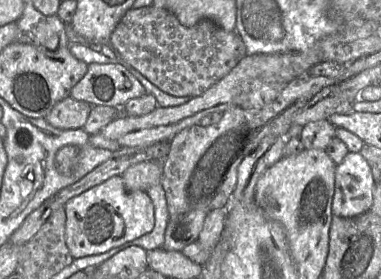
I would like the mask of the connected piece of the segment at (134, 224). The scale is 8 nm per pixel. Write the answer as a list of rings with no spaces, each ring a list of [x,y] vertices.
[[[122,176],[111,177],[105,182],[83,192],[69,200],[63,208],[66,213],[66,245],[74,259],[101,254],[126,242],[135,240],[150,233],[155,224],[154,206],[147,193],[145,191],[127,189]]]

